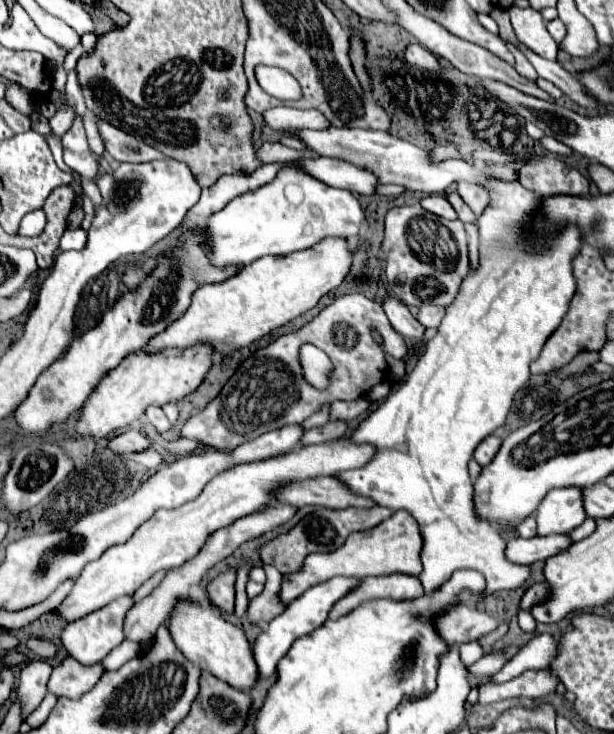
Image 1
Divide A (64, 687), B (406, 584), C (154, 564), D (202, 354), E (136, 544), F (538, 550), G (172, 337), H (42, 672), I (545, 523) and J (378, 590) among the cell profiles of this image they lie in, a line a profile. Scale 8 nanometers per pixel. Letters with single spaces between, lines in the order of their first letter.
A
B J
C E
D
F
G
H
I

